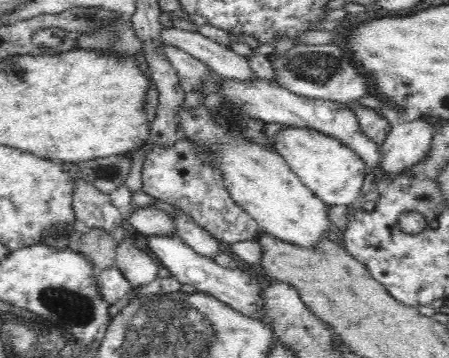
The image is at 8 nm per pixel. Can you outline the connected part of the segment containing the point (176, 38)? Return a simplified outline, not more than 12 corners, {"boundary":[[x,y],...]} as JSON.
{"boundary":[[161,27],[162,39],[219,77],[257,80],[245,56],[199,32]]}

